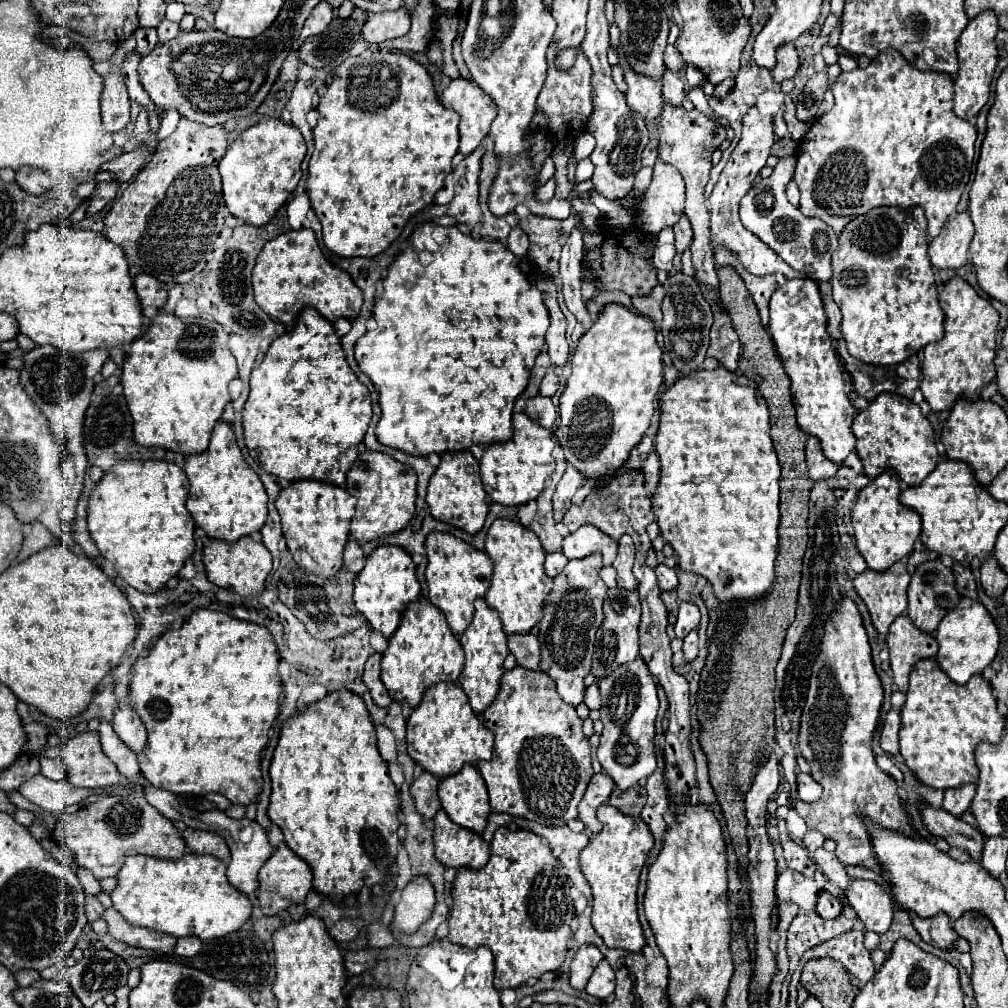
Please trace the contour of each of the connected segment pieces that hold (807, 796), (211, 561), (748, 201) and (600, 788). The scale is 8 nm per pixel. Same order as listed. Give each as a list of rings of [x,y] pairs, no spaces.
[[[797,772],[797,798],[803,802],[813,802],[819,800],[819,794],[821,794],[821,786],[809,774]]]
[[[243,536],[237,542],[209,540],[209,544],[203,548],[203,564],[209,582],[233,590],[241,596],[255,596],[263,590],[265,580],[271,572],[271,552],[251,536]]]
[[[787,156],[781,158],[769,178],[763,178],[759,184],[755,184],[741,200],[741,222],[747,230],[751,230],[755,236],[759,236],[769,248],[773,248],[787,264],[791,264],[795,270],[805,272],[807,278],[821,282],[831,278],[831,252],[837,248],[837,234],[819,218],[809,218],[801,214],[799,208],[791,206],[785,188],[789,180],[793,180],[793,168],[795,158]]]
[[[603,772],[593,774],[593,778],[585,790],[585,796],[579,802],[579,820],[595,834],[601,830],[601,824],[595,818],[595,810],[599,804],[607,802],[613,788],[615,788],[615,782],[611,782],[611,778],[607,774],[603,774]]]

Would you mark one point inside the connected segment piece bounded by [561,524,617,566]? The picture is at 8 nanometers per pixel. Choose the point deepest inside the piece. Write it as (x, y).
(586, 540)

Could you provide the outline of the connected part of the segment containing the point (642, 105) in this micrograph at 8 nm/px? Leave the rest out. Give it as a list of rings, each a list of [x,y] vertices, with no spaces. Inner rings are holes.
[[[621,62],[625,68],[625,82],[627,82],[627,104],[633,112],[643,114],[645,120],[655,122],[663,112],[663,96],[661,96],[661,82],[653,78],[643,78],[635,74],[627,62]]]

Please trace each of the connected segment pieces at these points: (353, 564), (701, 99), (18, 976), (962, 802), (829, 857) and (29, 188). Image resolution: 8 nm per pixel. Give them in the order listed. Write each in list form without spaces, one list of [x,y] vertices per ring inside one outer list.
[[[347,542],[345,550],[343,550],[343,564],[347,570],[351,572],[361,572],[365,566],[365,554],[361,552],[361,546],[357,542]]]
[[[696,87],[693,88],[688,94],[687,97],[690,99],[690,101],[693,103],[695,108],[699,109],[701,112],[703,112],[707,118],[710,120],[715,121],[713,118],[713,109],[708,104],[706,95],[704,94],[702,87]]]
[[[19,970],[19,972],[15,972],[15,980],[17,980],[19,986],[29,986],[35,980],[39,980],[39,972],[35,972],[35,970]]]
[[[967,784],[961,788],[949,788],[945,790],[943,808],[951,812],[953,816],[961,816],[965,810],[969,810],[973,798],[975,798],[975,784]]]
[[[819,848],[819,850],[813,854],[813,858],[815,858],[819,870],[827,876],[829,882],[837,884],[841,890],[847,890],[851,878],[847,876],[845,866],[839,862],[839,858],[835,856],[835,852],[827,852],[827,850]]]
[[[19,168],[15,182],[21,190],[25,190],[27,194],[35,194],[35,196],[45,194],[51,188],[49,176],[41,170],[35,170],[35,168]]]

